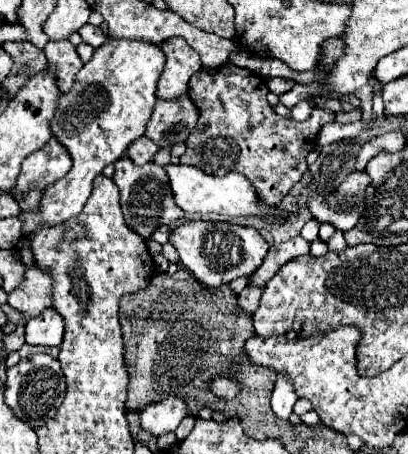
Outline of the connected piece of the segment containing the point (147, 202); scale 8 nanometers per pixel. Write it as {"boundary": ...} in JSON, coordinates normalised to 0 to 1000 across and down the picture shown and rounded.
{"boundary":[[[301,344],[282,357],[282,388],[277,388],[277,401],[287,405],[292,414],[292,427],[297,427],[297,458],[301,458],[301,476],[316,485],[316,480],[346,480],[346,485],[360,485],[360,480],[380,480],[385,493],[316,493],[316,502],[326,502],[341,520],[350,520],[355,529],[370,520],[370,511],[395,498],[395,493],[424,493],[434,480],[449,480],[449,463],[424,445],[424,427],[419,427],[419,414],[414,414],[414,392],[409,392],[409,379],[400,366],[385,366],[380,357],[365,357],[365,361],[350,361],[350,366],[336,366],[331,357],[321,357],[321,348]]]}

